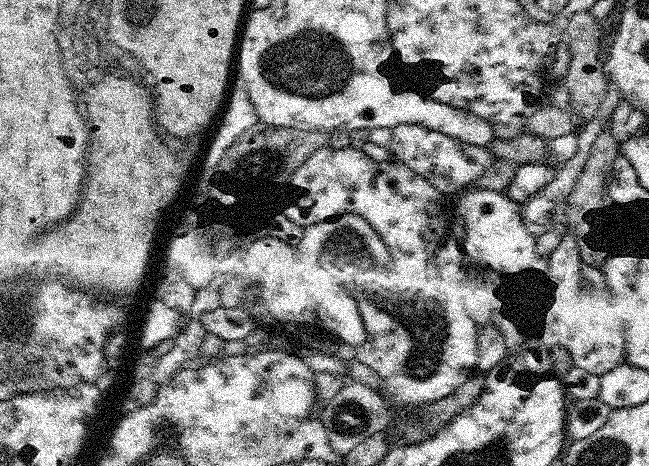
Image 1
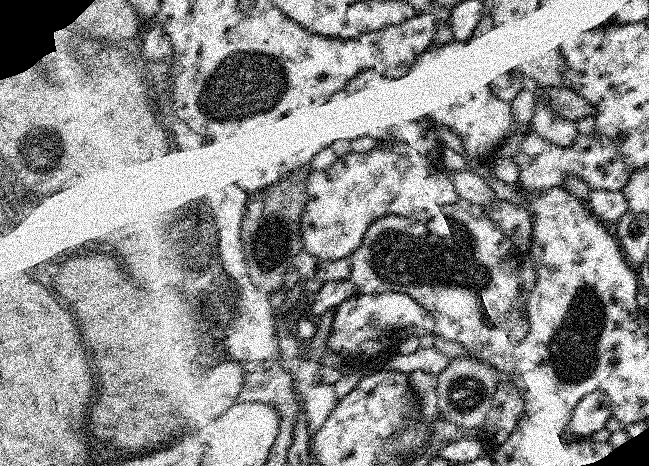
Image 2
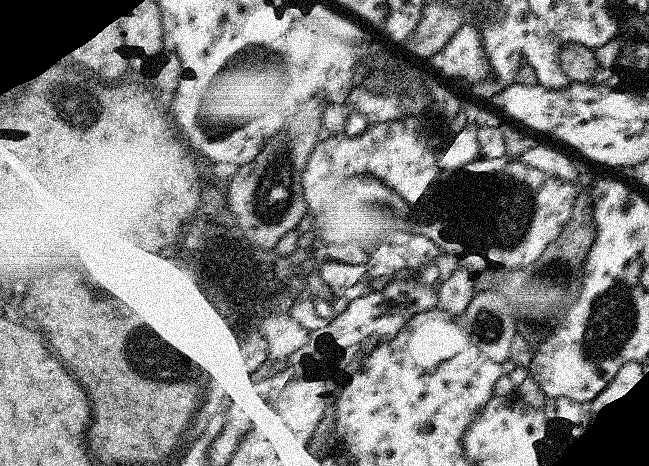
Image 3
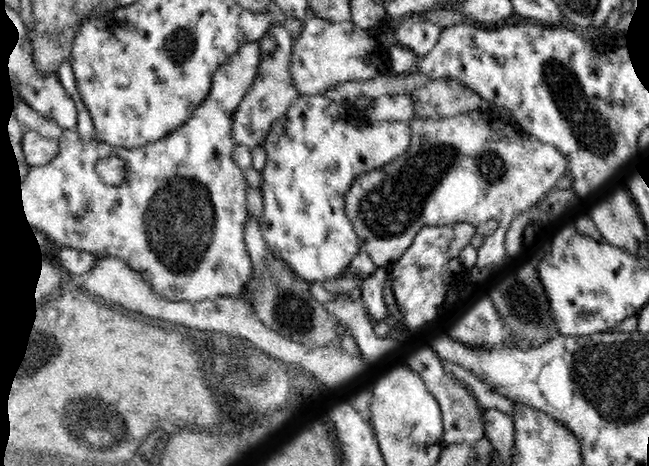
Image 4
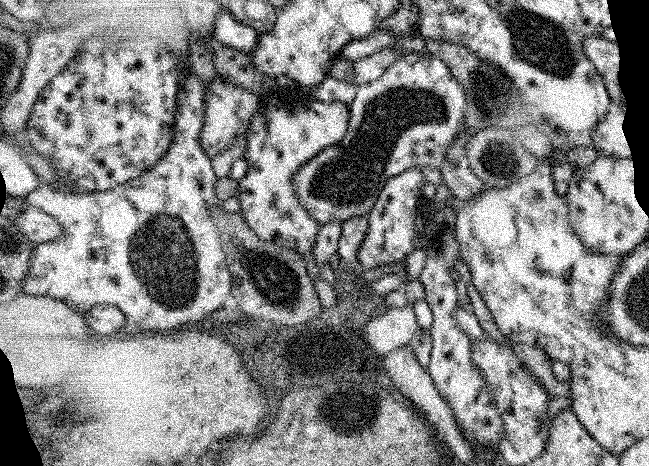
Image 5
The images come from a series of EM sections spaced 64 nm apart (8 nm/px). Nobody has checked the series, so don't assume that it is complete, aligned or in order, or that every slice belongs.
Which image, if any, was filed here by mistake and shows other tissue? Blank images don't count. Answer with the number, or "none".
none

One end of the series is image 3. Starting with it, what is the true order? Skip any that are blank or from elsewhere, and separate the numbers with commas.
3, 5, 1, 2, 4

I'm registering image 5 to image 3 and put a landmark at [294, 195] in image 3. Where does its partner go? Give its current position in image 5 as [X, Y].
[278, 253]

